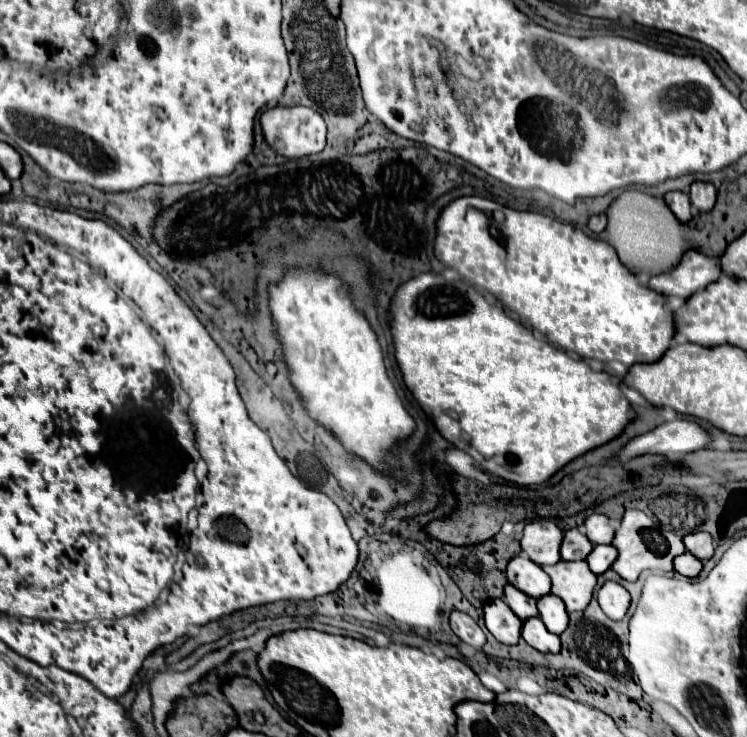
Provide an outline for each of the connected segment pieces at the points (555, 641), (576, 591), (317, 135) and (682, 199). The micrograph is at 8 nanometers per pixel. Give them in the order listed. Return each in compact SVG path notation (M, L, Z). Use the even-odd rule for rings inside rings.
M530 618L522 624L522 638L540 652L560 652L560 638L548 632L540 618Z
M564 562L544 566L544 572L552 580L552 594L560 596L568 612L582 610L590 604L596 586L596 574L590 572L586 562Z
M292 106L292 108L272 108L266 110L260 118L266 142L286 158L302 158L310 154L318 154L326 148L326 122L320 112L306 108L306 106Z
M668 192L664 196L668 208L674 212L674 216L680 220L680 222L688 222L692 216L690 216L690 200L684 192Z

